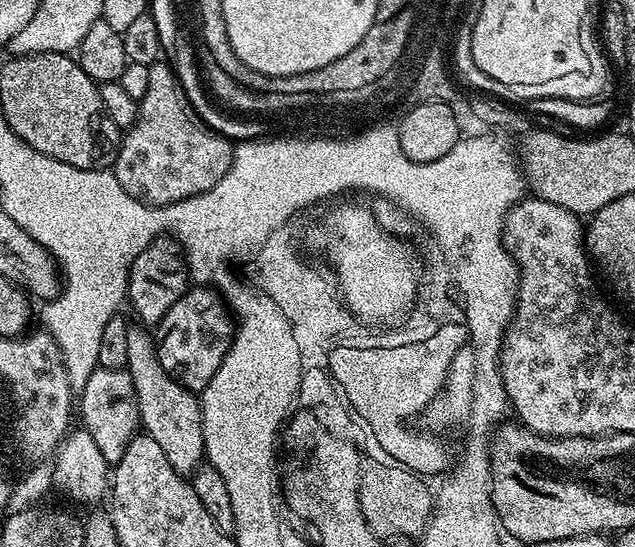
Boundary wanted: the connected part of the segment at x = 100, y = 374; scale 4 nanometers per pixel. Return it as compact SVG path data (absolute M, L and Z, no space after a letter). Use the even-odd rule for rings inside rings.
M99 366L86 378L78 392L78 416L84 419L82 428L94 438L99 453L109 466L115 466L126 454L126 446L141 431L138 398L134 394L134 382L124 368L106 369Z

